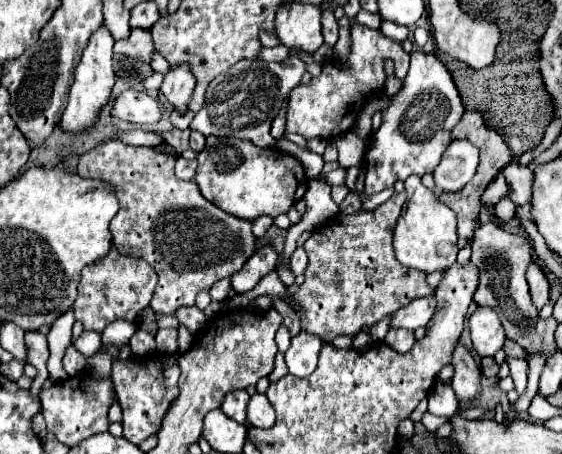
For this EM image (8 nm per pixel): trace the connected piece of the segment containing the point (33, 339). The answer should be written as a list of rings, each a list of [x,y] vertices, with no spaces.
[[[36,331],[26,333],[26,347],[28,347],[28,363],[32,363],[37,370],[37,375],[29,392],[34,397],[39,397],[43,383],[48,379],[48,371],[46,371],[46,359],[48,359],[46,335],[40,335]]]

